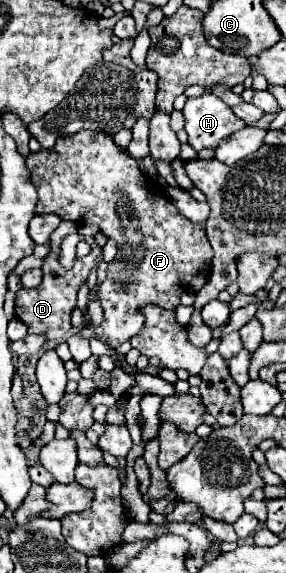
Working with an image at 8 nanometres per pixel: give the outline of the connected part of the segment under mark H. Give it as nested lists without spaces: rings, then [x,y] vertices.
[[[213,93],[189,97],[183,107],[183,115],[187,119],[185,131],[189,135],[189,145],[195,151],[205,147],[217,149],[223,139],[245,127],[245,123],[231,111],[231,107]]]

